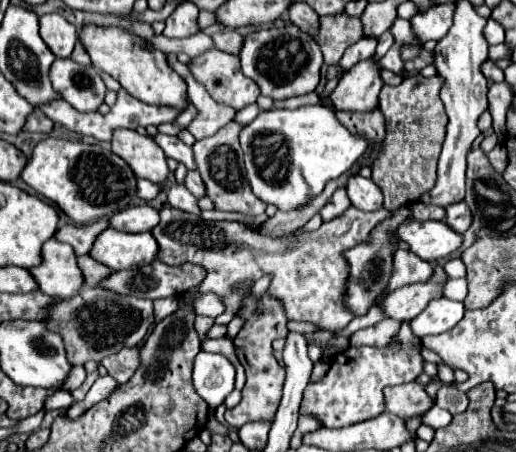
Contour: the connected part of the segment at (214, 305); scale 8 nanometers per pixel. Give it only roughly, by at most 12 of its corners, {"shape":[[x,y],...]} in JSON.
{"shape":[[195,295],[197,315],[213,317],[225,311],[217,295]]}

